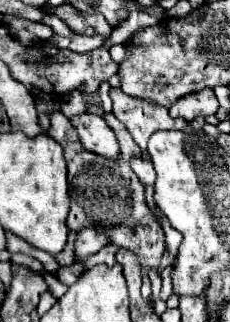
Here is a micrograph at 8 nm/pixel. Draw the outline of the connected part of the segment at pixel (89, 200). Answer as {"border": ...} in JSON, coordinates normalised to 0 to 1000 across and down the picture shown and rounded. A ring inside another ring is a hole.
{"border":[[[261,345],[217,351],[217,382],[226,388],[209,419],[235,425],[278,457],[278,481],[296,506],[296,568],[304,568],[296,711],[339,717],[357,705],[400,705],[409,717],[452,724],[470,748],[496,755],[504,767],[539,767],[591,786],[617,823],[617,922],[643,929],[661,916],[643,842],[696,829],[696,804],[722,761],[713,761],[704,705],[626,624],[626,575],[609,568],[609,556],[565,519],[565,500],[583,488],[617,488],[609,457],[565,425],[565,450],[530,457],[513,494],[461,494],[374,469],[348,450],[330,401],[296,376],[296,363],[270,357]]]}

